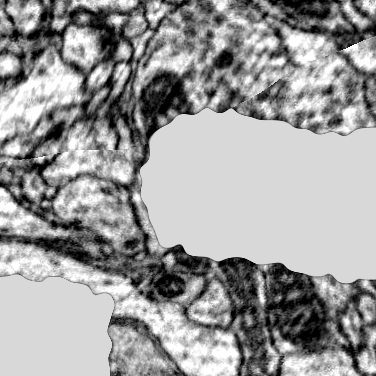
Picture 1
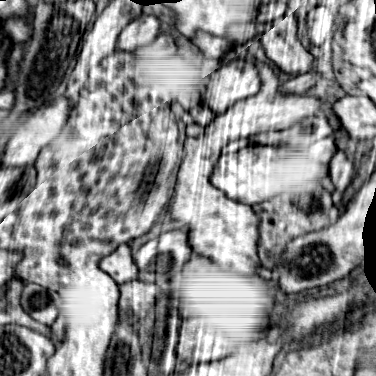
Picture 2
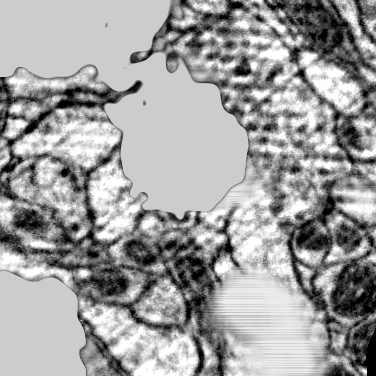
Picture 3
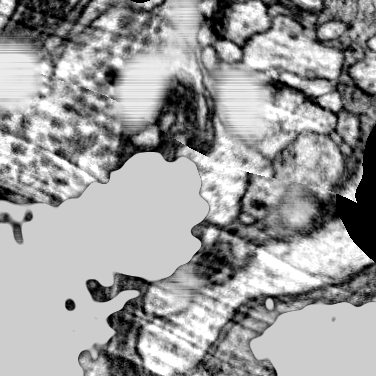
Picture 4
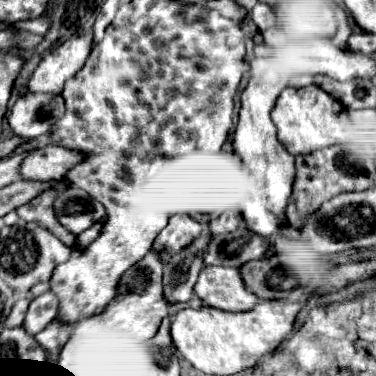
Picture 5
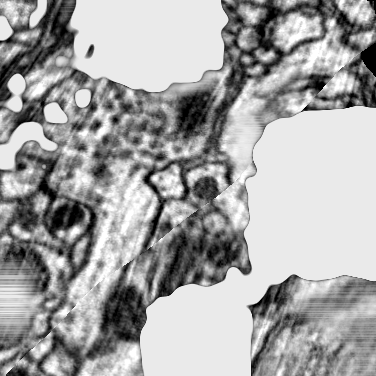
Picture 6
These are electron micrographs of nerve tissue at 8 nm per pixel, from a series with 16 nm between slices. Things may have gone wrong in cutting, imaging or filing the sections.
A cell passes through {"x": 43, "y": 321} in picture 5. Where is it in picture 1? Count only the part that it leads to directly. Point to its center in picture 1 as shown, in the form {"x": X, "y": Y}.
{"x": 368, "y": 307}

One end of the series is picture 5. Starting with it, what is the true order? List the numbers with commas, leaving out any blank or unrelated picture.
5, 2, 6, 3, 4, 1

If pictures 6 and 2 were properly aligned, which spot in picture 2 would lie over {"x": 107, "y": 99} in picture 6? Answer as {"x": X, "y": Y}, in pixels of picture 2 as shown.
{"x": 69, "y": 182}

